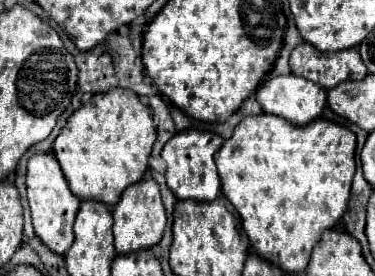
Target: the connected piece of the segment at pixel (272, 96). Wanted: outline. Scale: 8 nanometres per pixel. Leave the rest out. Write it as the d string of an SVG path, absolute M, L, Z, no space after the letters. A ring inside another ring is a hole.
M279 75L259 87L257 101L265 113L279 115L293 125L307 125L321 117L327 89L297 75Z

